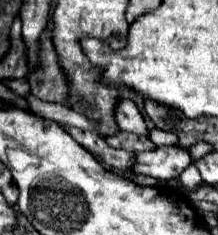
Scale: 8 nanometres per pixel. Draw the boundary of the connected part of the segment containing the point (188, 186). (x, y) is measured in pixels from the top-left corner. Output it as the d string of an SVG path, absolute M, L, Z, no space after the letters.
M194 164L188 166L188 170L184 170L184 172L180 174L180 182L182 182L182 188L184 188L184 190L194 190L194 188L198 188L198 186L202 184L200 172L194 168Z

